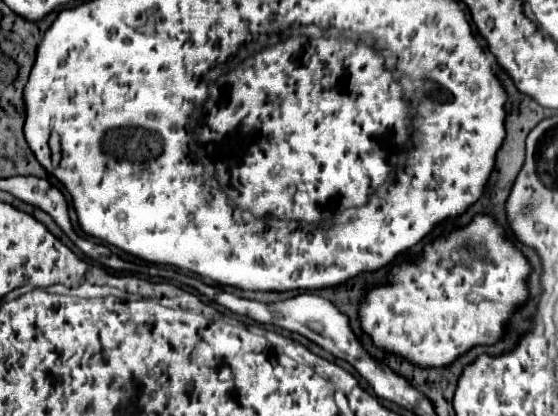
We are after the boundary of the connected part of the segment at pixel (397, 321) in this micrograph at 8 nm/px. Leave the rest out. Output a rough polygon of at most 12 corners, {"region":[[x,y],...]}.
{"region":[[492,216],[396,266],[358,312],[376,346],[446,366],[496,344],[528,260]]}

